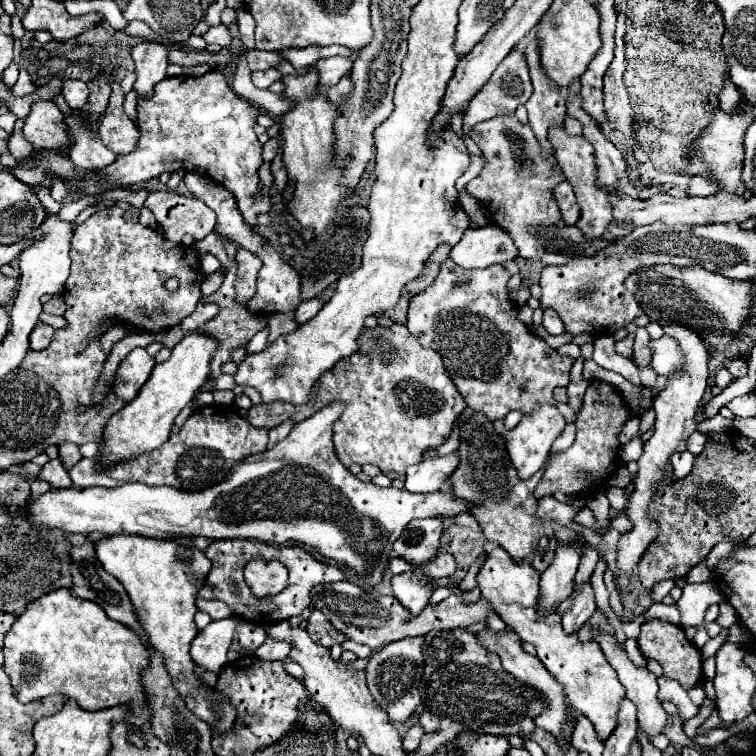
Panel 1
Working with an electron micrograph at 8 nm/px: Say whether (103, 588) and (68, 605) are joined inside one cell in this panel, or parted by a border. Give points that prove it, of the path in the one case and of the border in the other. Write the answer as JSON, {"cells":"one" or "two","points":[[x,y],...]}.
{"cells":"two","points":[[70,590],[80,599],[93,601],[106,612],[110,619],[129,627],[129,630],[134,630],[144,639]]}

